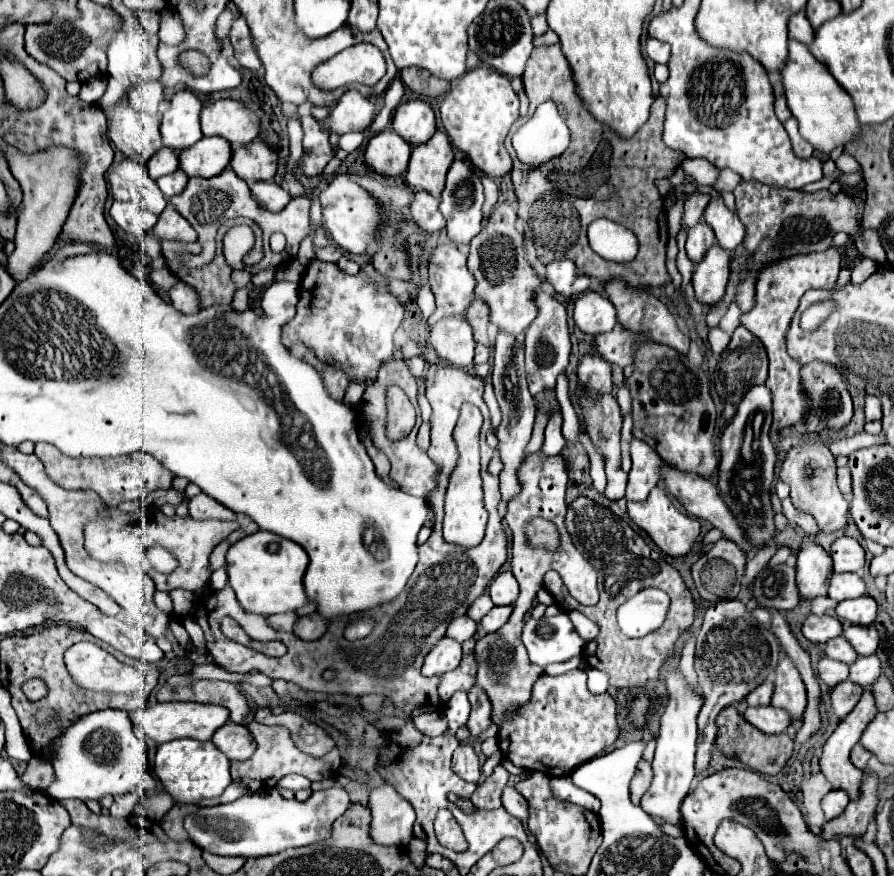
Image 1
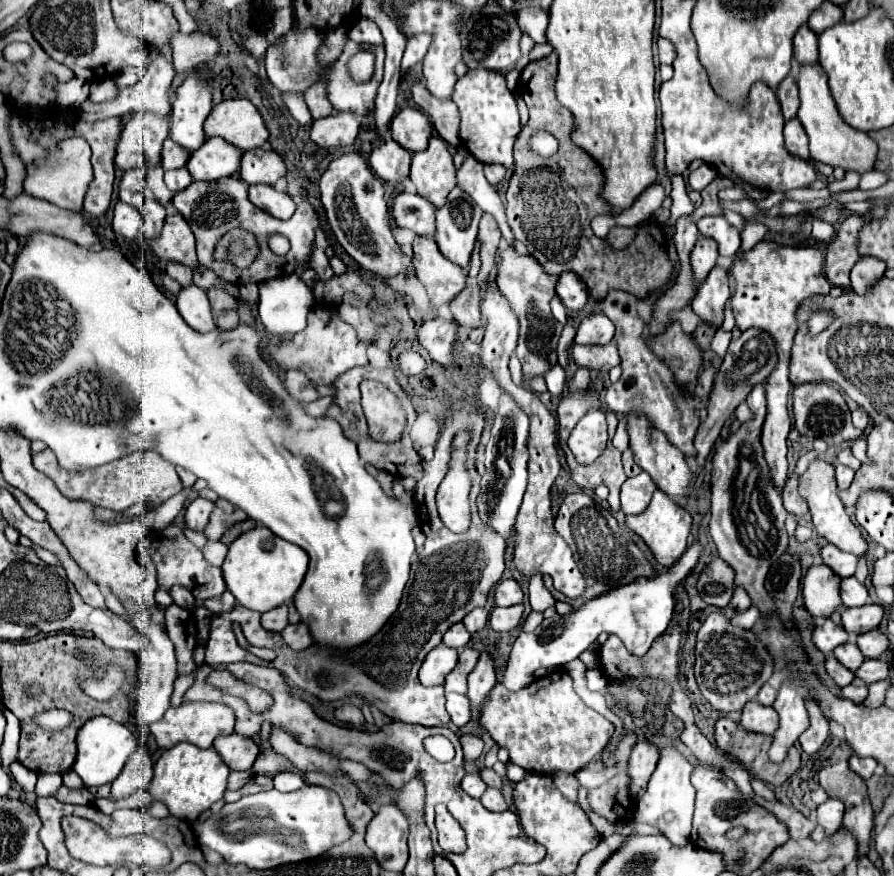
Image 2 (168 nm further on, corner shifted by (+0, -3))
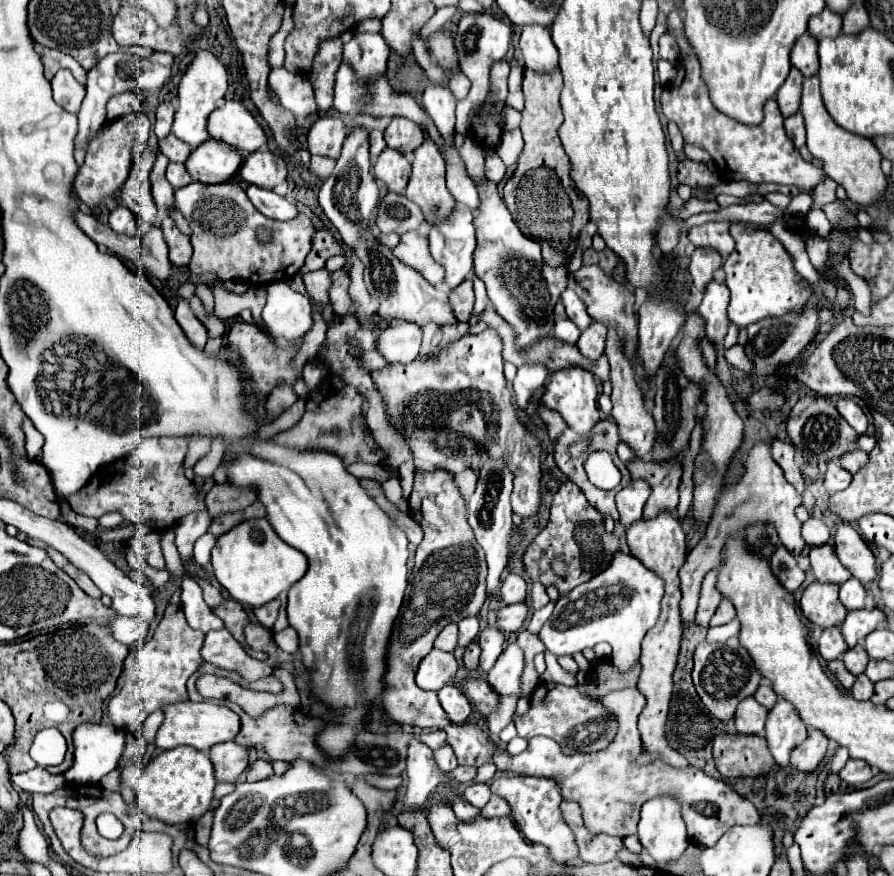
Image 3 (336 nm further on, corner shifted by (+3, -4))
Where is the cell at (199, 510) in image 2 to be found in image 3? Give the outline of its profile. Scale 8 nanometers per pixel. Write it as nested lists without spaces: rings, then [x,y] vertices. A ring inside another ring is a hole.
[[[194,512],[194,514],[188,514],[184,516],[176,526],[174,526],[174,532],[176,532],[176,548],[180,552],[180,558],[182,562],[188,562],[192,560],[192,548],[194,548],[194,542],[208,530],[212,518],[208,516],[208,512]]]

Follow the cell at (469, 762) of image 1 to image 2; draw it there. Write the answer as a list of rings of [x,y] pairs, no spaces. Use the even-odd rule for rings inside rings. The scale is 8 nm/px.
[[[475,771],[475,773],[467,773],[467,775],[463,777],[463,781],[461,781],[461,789],[463,789],[465,793],[469,793],[471,797],[477,797],[477,799],[479,799],[479,797],[485,793],[487,785],[483,783],[481,775]]]

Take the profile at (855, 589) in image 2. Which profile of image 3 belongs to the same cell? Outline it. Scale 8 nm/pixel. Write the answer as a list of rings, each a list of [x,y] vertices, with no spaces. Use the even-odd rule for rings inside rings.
[[[850,578],[840,586],[840,602],[846,606],[846,610],[864,608],[864,598],[866,598],[866,590],[856,578]]]

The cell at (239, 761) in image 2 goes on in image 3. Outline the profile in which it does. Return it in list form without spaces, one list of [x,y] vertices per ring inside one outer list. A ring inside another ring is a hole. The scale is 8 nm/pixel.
[[[222,742],[210,748],[210,760],[218,782],[236,782],[248,768],[248,750],[236,742]]]

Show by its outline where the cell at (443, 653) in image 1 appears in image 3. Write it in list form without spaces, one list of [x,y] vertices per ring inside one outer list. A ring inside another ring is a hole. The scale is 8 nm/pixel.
[[[432,650],[422,662],[416,672],[416,684],[424,690],[440,690],[446,684],[454,684],[454,676],[458,670],[458,662],[454,654]]]

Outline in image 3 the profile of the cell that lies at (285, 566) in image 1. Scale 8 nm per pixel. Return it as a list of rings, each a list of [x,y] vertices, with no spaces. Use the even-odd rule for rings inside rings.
[[[266,518],[244,520],[224,532],[212,548],[210,564],[216,580],[230,592],[230,596],[254,608],[278,598],[278,594],[298,582],[308,568],[306,556],[282,542]]]

